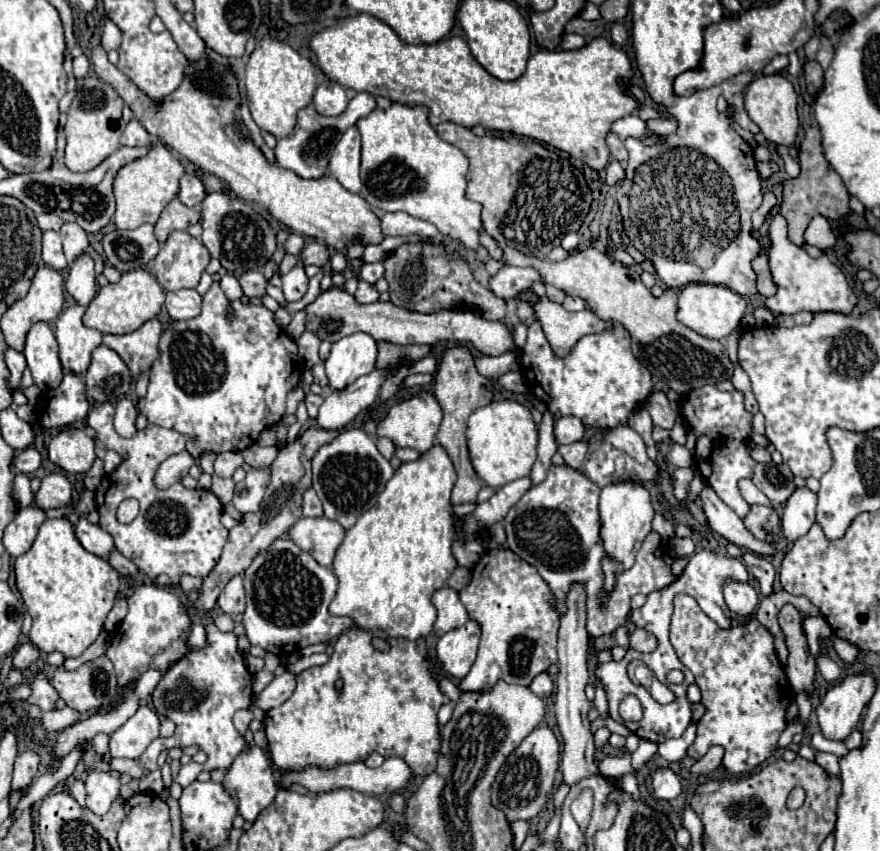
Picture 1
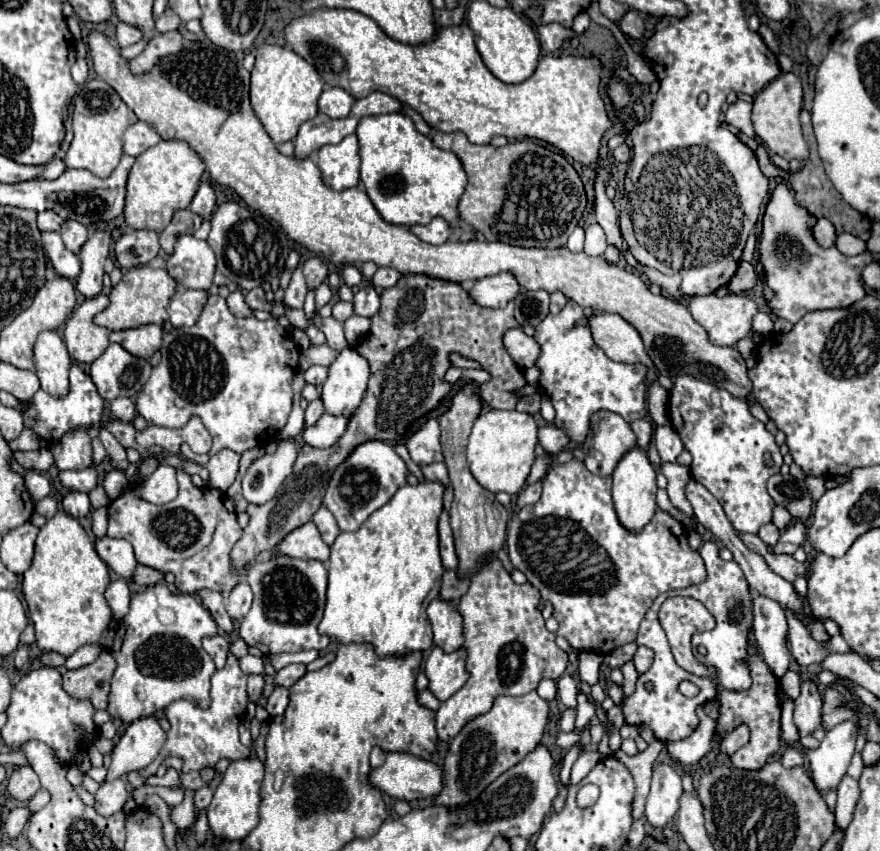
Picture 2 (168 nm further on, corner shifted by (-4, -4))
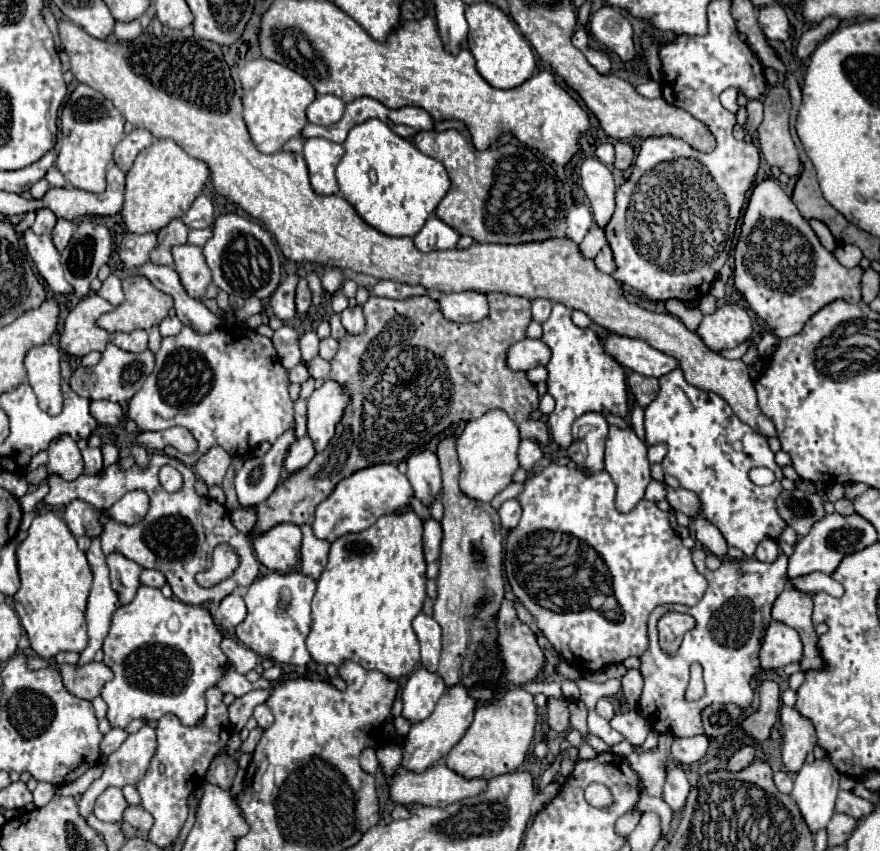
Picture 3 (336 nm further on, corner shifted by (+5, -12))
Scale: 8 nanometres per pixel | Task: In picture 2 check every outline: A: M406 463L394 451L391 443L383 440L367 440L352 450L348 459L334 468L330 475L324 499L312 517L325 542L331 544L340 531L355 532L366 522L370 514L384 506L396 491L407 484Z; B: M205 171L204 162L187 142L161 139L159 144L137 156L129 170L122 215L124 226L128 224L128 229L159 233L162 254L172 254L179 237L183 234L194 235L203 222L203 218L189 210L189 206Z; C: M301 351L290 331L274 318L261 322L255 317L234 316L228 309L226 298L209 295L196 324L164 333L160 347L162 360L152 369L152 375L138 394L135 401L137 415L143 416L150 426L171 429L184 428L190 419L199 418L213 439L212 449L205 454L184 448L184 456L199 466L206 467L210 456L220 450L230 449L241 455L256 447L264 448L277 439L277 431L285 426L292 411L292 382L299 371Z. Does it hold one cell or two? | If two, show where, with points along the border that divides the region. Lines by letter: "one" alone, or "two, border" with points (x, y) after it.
A: two, border (324, 502), (324, 505), (341, 530)
B: two, border (188, 208), (177, 209), (172, 214), (169, 222), (158, 232)
C: one

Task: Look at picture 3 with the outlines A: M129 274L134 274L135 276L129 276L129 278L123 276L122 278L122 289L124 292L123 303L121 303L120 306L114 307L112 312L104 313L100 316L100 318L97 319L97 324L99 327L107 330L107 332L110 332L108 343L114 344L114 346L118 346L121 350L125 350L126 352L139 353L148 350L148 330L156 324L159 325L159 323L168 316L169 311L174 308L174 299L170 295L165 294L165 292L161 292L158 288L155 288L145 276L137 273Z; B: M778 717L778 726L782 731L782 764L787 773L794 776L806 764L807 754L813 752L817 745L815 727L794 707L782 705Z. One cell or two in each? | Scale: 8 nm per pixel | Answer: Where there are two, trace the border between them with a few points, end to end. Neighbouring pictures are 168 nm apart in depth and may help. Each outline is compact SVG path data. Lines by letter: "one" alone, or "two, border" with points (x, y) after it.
A: two, border (147, 331), (137, 328), (128, 332), (113, 331), (110, 333)
B: one

